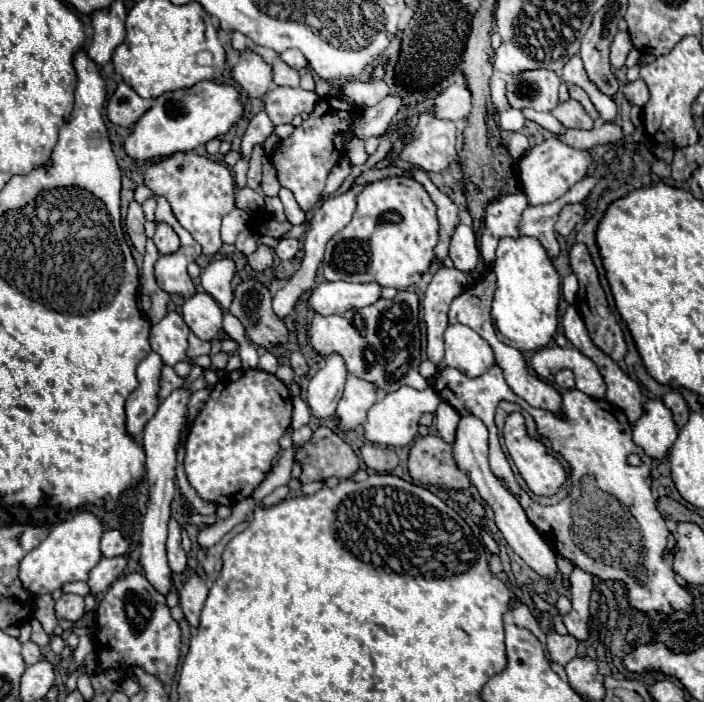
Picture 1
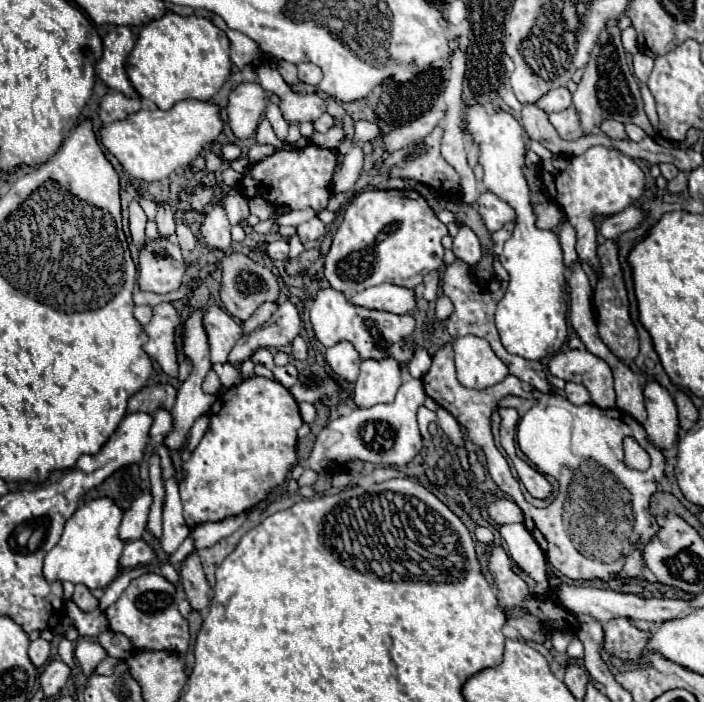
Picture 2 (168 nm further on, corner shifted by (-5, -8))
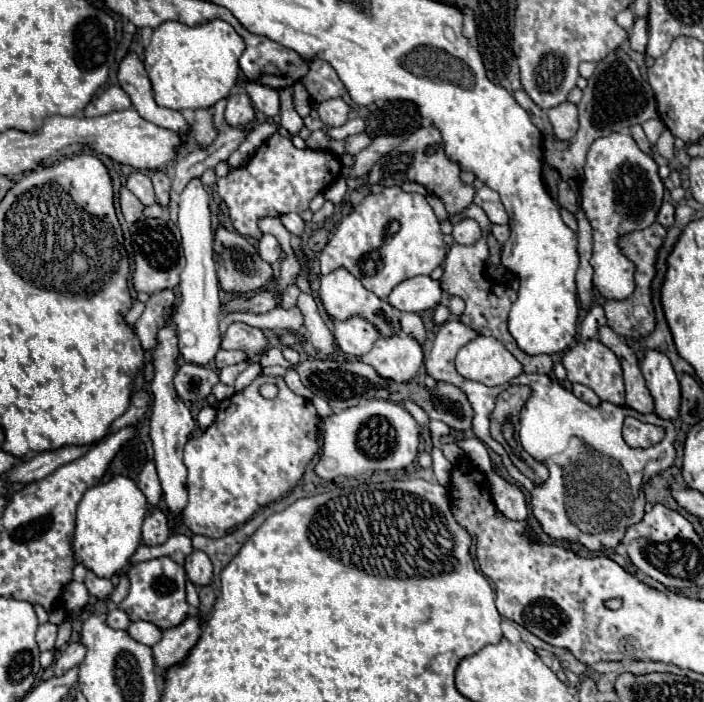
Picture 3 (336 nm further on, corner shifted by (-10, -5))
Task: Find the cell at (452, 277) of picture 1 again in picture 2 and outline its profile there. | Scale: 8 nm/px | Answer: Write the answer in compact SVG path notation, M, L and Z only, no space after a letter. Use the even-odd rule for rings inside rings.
M440 294L436 300L436 320L444 322L450 318L452 312L454 312L454 304L450 302L450 298L446 298L446 294Z

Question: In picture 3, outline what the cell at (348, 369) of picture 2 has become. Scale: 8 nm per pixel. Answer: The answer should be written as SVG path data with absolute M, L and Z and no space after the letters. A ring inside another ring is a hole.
M353 315L345 321L329 317L329 323L341 351L353 357L365 355L373 347L375 339L379 339L379 329L373 323L367 323L367 319L363 319L361 315Z

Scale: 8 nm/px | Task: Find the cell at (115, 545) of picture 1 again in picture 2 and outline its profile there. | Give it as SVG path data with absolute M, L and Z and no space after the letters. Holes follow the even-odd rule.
M148 492L140 494L128 512L124 512L118 536L122 542L132 542L134 538L142 538L146 530L146 520L148 520L148 510L152 504L152 496Z

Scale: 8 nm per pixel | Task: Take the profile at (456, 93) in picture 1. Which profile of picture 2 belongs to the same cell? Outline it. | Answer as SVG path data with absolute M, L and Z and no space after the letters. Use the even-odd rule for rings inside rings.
M432 110L424 116L420 116L418 120L414 120L412 124L408 126L402 126L402 128L396 128L394 132L388 132L382 140L386 144L386 150L388 152L396 152L404 146L408 146L410 142L416 142L420 138L424 138L426 134L430 134L438 124L440 120L446 116L444 110Z

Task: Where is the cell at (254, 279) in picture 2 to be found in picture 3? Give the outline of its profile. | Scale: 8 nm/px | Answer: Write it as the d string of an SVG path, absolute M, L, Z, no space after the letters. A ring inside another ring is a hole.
M225 227L215 229L215 243L213 243L217 261L219 261L219 285L227 293L247 293L247 291L257 291L267 285L267 281L273 277L273 269L269 263L265 263L257 249L237 231L229 231Z

